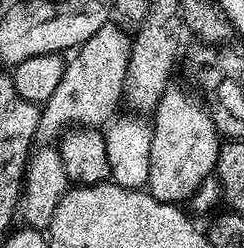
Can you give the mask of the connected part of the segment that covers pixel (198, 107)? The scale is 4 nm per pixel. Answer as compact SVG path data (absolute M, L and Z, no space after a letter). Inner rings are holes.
M170 85L152 112L146 187L151 197L161 203L185 204L204 180L215 174L218 165L218 130L214 128L203 100L190 91Z

